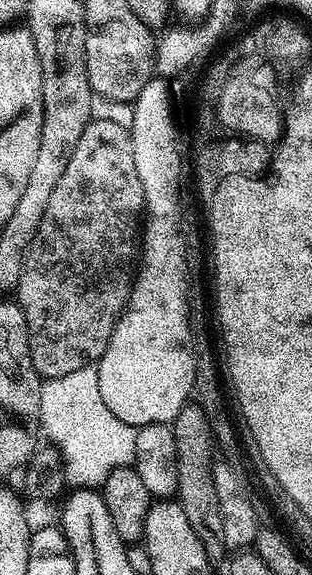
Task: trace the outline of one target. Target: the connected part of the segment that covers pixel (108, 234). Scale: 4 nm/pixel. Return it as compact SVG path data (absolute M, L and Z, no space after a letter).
M92 118L91 123L85 125L85 133L81 133L81 141L77 141L77 149L73 149L73 157L69 157L69 165L65 165L65 173L61 173L61 178L58 179L57 186L54 187L53 194L49 197L45 217L41 217L41 225L33 237L31 246L27 249L27 260L23 263L21 281L17 288L17 302L25 313L27 322L31 360L37 373L44 380L65 377L65 373L77 373L77 369L98 364L99 358L105 353L115 323L122 315L123 308L127 306L127 299L131 296L133 264L137 259L137 240L141 235L141 216L144 211L141 177L137 177L137 164L133 162L133 141L130 130L124 124L122 127L115 119Z

